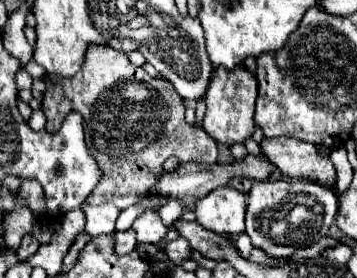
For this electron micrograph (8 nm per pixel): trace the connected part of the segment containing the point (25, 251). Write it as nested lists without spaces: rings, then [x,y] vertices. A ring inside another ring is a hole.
[[[31,233],[25,235],[23,241],[21,241],[21,247],[19,247],[19,251],[17,251],[19,261],[27,261],[31,255],[37,253],[37,249],[39,249],[39,241],[37,241]]]

